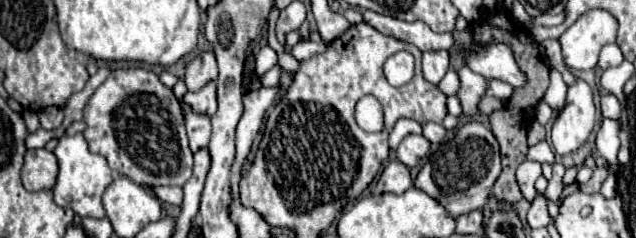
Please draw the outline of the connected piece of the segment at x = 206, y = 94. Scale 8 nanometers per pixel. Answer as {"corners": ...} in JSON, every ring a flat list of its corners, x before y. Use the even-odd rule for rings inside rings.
{"corners":[[207,83,201,91,197,93,185,93,183,103,189,105,193,113,203,113,213,117,213,111,217,111,217,93,215,93,215,83]]}

